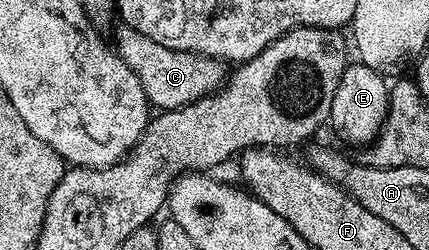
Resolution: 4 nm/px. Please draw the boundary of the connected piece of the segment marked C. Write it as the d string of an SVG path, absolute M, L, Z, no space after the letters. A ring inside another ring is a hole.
M121 23L116 32L115 51L134 70L138 82L142 82L142 90L148 95L149 105L156 110L181 108L198 98L220 91L225 79L225 61L216 60L213 56L199 56L197 52L174 50L170 46L162 46L162 42L154 42L154 38L146 38L129 24Z

